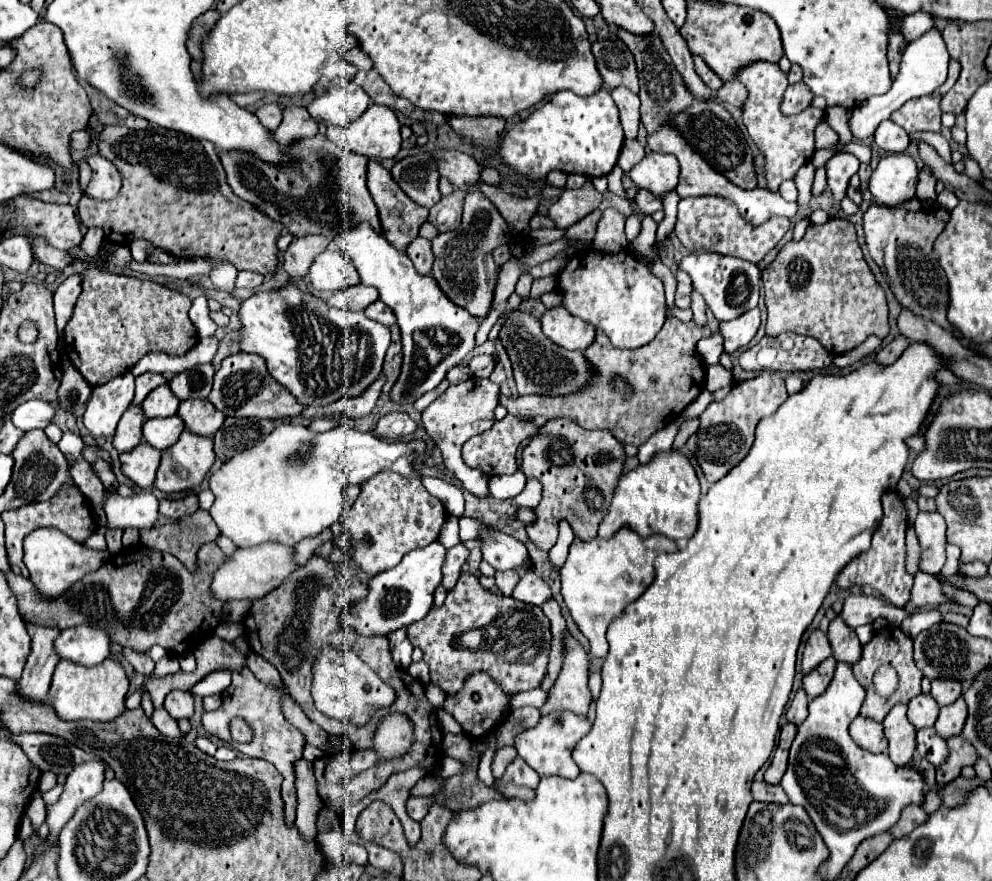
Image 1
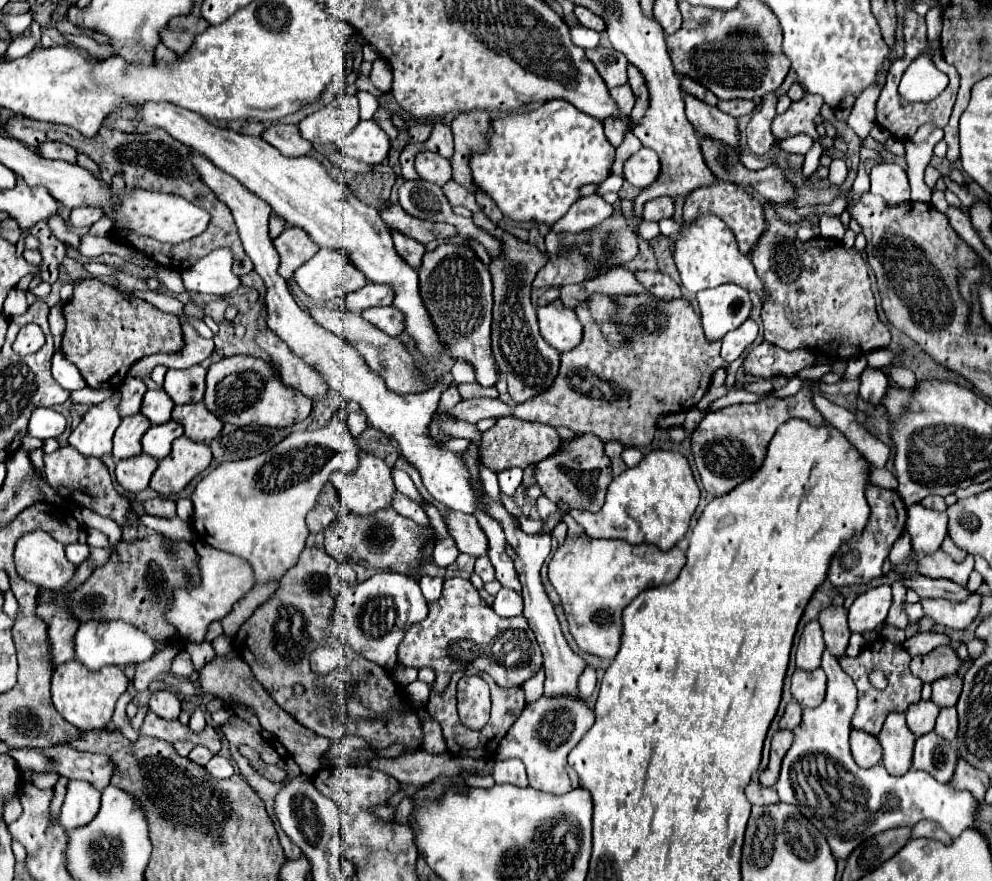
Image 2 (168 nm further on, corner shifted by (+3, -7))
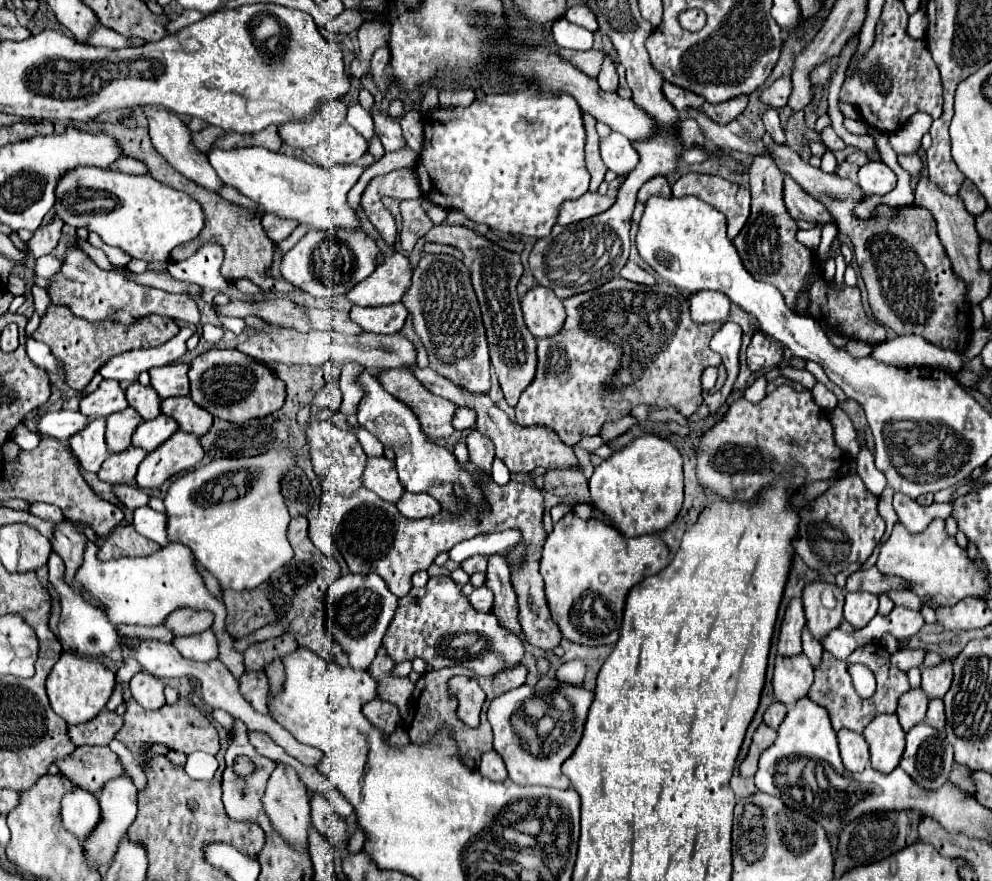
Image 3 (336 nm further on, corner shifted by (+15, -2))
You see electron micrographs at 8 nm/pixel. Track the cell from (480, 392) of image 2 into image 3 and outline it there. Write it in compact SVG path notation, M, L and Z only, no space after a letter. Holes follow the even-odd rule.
M414 368L412 370L416 374L416 378L436 396L442 396L446 400L454 400L460 406L468 406L472 410L476 410L478 420L476 420L476 430L484 436L488 436L494 446L496 446L496 456L502 458L502 462L510 468L510 472L522 472L528 474L534 468L546 468L546 470L562 470L568 466L576 466L578 460L574 456L574 450L570 446L566 446L564 442L560 442L560 438L556 434L552 434L552 430L544 428L544 426L530 426L530 428L522 428L516 422L512 422L506 412L502 412L488 394L468 394L466 390L460 390L458 386L454 386L450 380L442 378L440 374L436 374L430 368Z

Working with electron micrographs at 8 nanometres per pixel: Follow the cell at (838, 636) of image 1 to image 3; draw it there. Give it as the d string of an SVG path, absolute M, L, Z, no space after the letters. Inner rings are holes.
M812 582L804 588L802 594L804 600L804 612L806 612L806 624L810 628L810 632L822 640L830 630L838 628L842 622L842 606L844 606L844 592L836 586L836 584L828 584L828 582ZM830 588L834 590L836 596L836 608L828 610L822 606L822 592Z

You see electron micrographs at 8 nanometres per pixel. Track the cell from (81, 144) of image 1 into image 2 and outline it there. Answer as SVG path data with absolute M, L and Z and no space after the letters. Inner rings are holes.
M60 141L42 143L38 153L46 159L62 159L62 161L68 161L68 163L76 163L76 155L78 155L74 147L70 147L66 143L60 143Z

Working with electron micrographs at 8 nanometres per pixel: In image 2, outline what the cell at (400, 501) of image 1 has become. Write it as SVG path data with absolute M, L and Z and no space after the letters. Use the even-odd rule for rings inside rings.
M360 453L360 467L354 473L334 473L330 483L338 489L342 503L354 515L372 515L376 511L392 507L392 495L396 493L396 485L392 479L392 469L386 465L384 459L374 457L372 453Z

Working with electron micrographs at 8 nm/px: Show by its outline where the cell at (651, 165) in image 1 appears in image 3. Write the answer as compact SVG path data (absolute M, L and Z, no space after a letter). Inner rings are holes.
M610 132L606 138L600 138L600 154L606 168L618 176L630 172L638 164L638 154L632 142L618 132Z

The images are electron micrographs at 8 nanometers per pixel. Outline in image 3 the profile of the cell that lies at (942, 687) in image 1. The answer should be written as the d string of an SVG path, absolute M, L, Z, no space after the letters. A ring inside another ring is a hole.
M942 662L934 668L922 668L922 690L928 698L944 698L952 684L952 664Z

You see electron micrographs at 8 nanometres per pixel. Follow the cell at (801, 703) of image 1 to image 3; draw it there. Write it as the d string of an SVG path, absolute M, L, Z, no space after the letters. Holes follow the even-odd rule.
M774 702L774 704L770 704L770 708L764 714L764 724L776 730L782 724L784 716L786 716L786 706L780 702Z

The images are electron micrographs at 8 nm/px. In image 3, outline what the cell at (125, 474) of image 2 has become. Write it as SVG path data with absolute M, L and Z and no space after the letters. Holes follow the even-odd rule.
M130 446L120 454L110 454L108 460L102 464L98 478L108 484L132 484L140 462L146 458L146 450Z

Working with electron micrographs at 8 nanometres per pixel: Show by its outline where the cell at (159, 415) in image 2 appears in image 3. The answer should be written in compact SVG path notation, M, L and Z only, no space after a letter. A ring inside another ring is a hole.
M132 382L126 390L128 404L144 418L152 420L160 414L160 398L152 386L142 386L140 382Z

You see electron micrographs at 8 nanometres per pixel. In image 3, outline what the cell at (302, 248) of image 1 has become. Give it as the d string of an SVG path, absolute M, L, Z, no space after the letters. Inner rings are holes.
M264 214L262 216L262 228L266 232L268 238L272 238L272 242L282 242L286 236L290 236L290 232L298 226L296 220L286 220L286 218L276 218L274 214Z

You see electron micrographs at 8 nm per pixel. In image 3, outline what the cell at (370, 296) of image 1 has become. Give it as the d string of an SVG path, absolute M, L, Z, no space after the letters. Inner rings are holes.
M390 252L392 256L384 256L384 262L364 280L360 286L354 286L346 298L358 306L388 306L402 300L408 286L412 284L412 266L410 260L402 252ZM380 300L380 304L368 302Z

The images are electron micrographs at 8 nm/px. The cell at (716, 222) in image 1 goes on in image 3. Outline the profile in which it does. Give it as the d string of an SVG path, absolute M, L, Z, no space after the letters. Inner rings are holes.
M684 174L676 180L672 186L674 196L696 196L702 198L704 202L712 204L720 212L724 212L728 220L728 238L732 240L746 224L750 216L750 190L728 182L720 176L710 176L710 174Z

